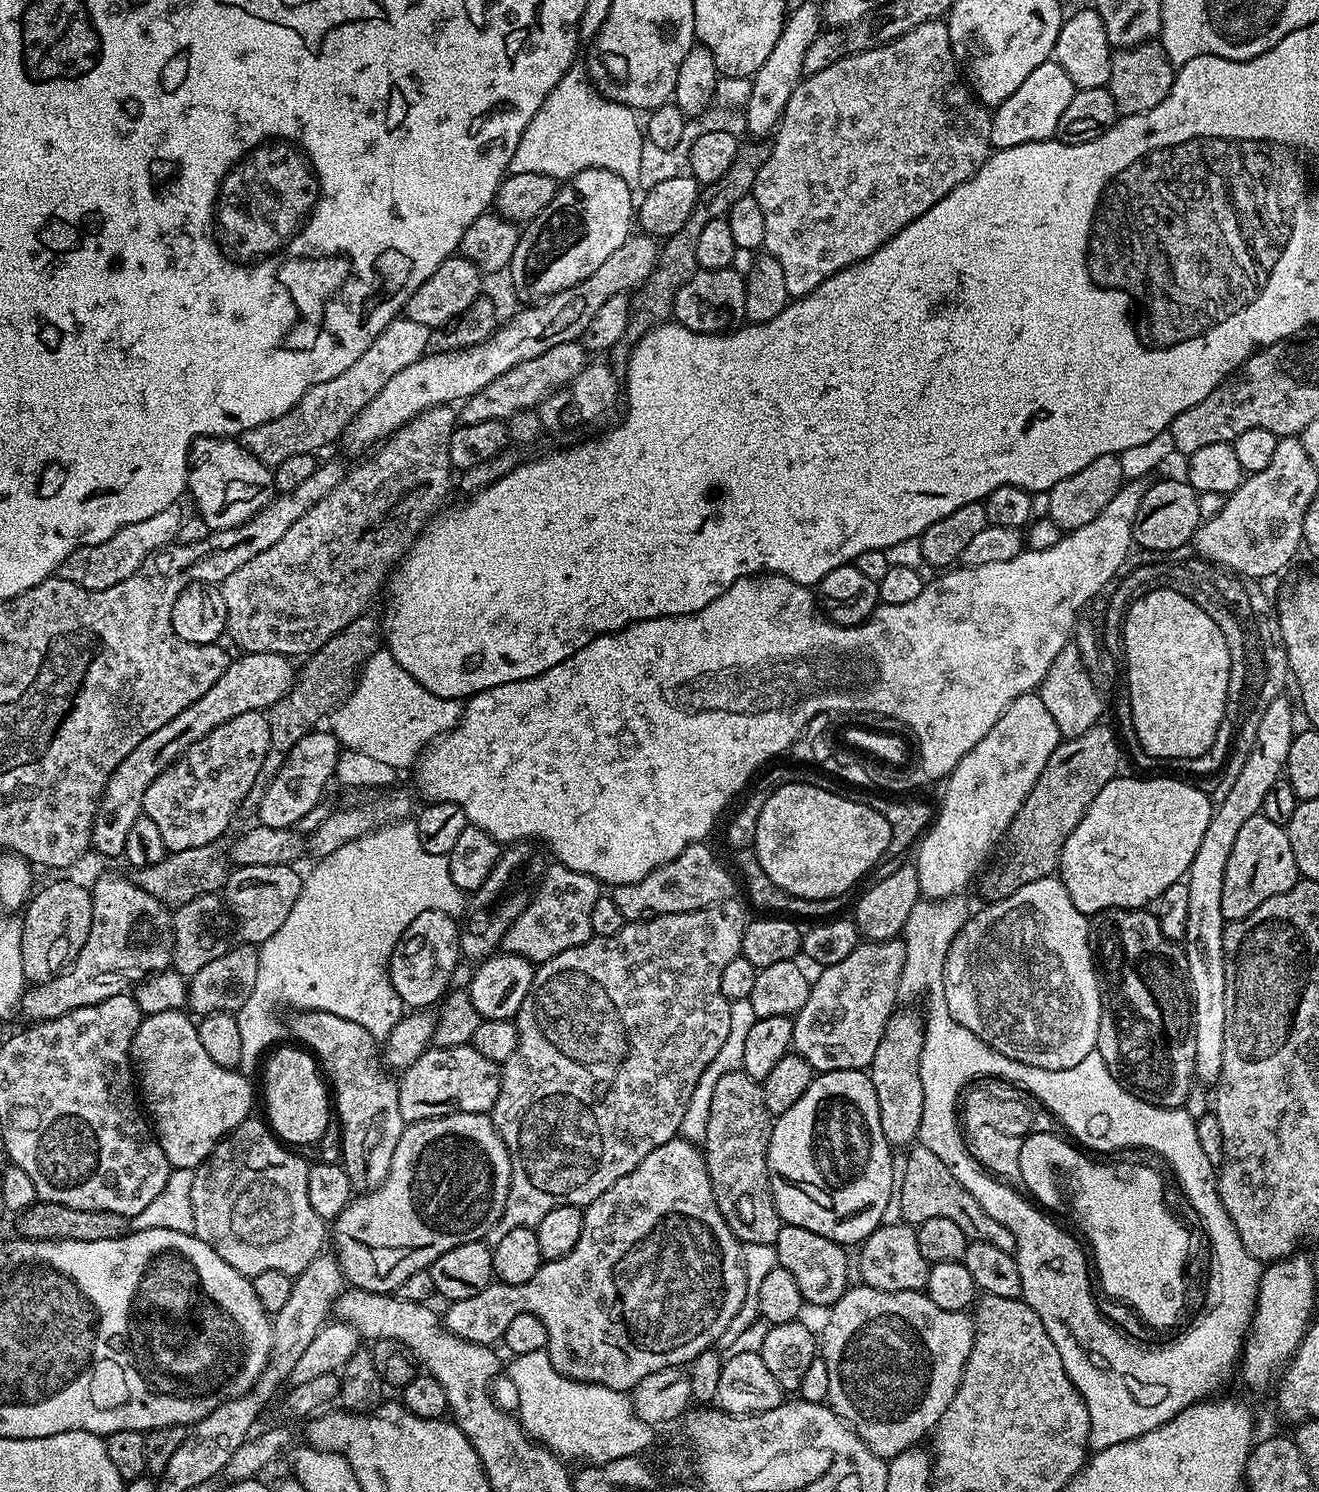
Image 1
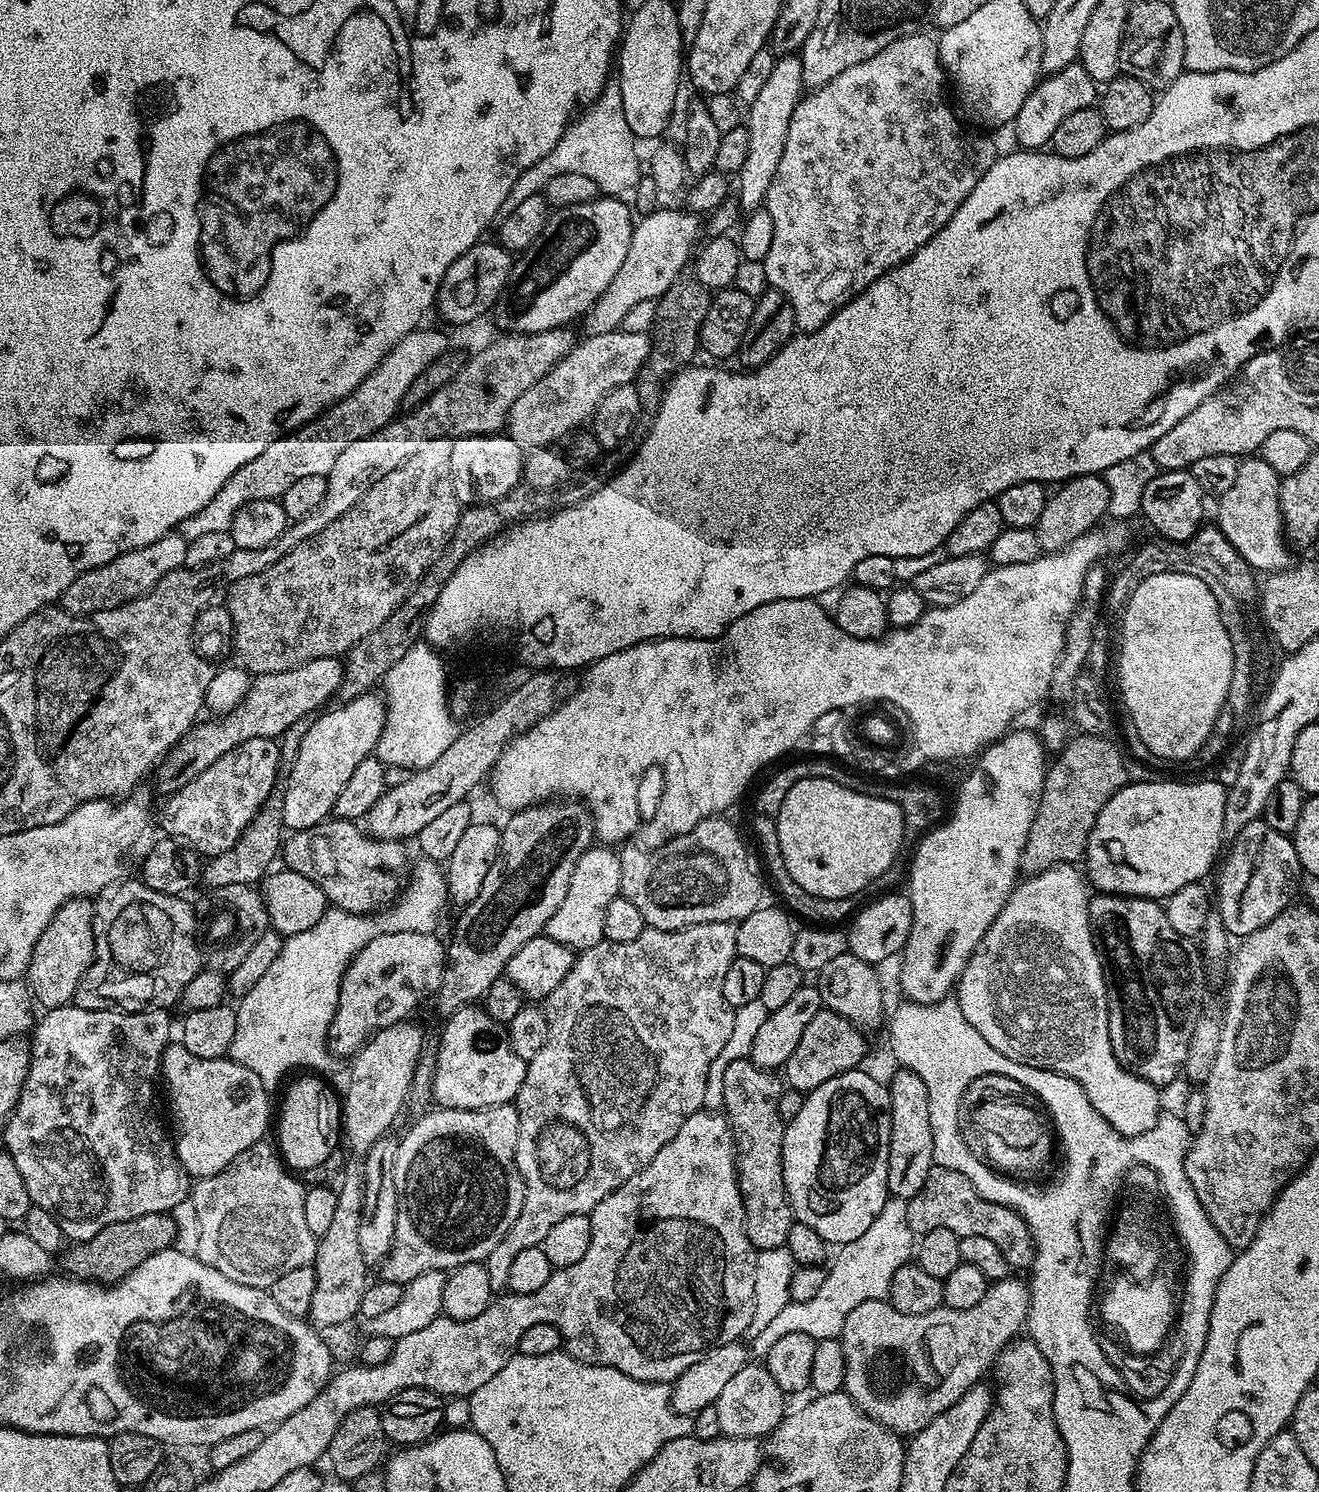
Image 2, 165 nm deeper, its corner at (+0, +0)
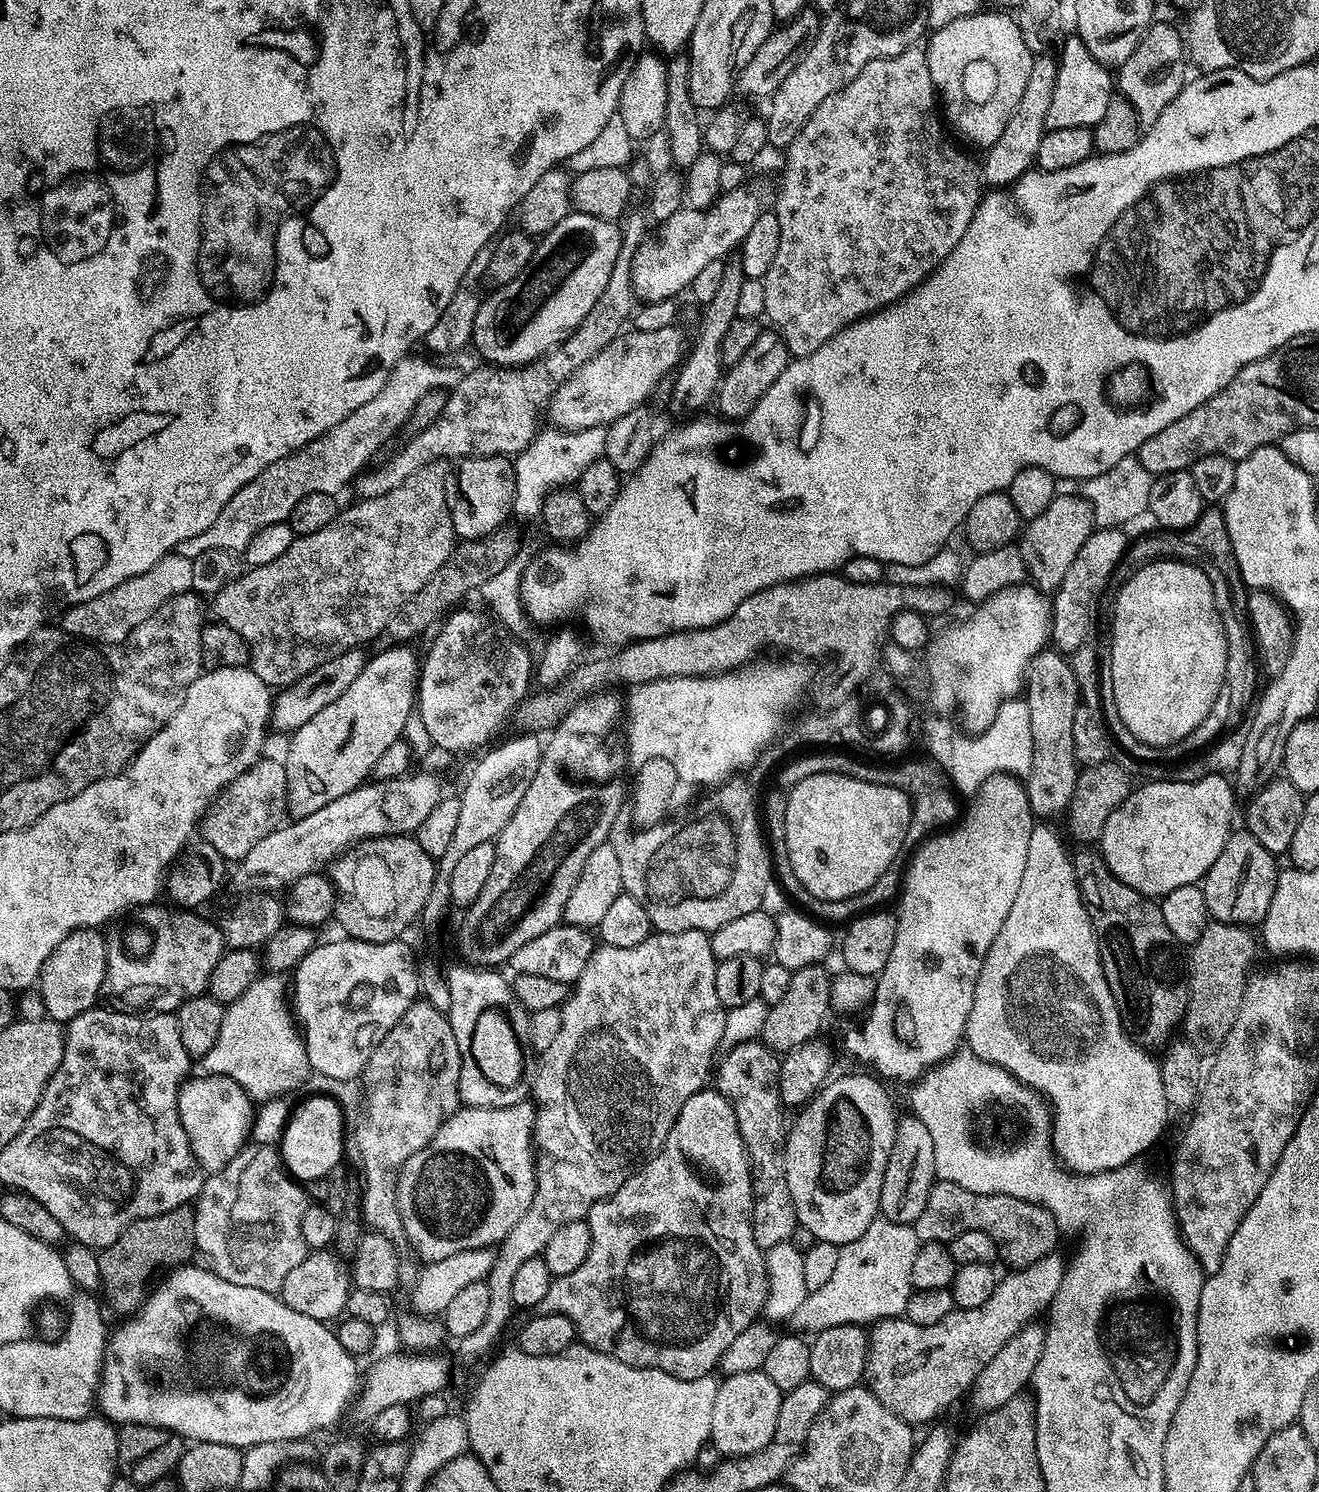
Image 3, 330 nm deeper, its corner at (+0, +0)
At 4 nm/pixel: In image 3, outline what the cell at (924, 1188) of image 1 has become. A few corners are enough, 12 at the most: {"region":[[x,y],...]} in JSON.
{"region":[[942,1179],[920,1242],[982,1230],[1012,1270],[1057,1247],[1056,1219],[1022,1198]]}

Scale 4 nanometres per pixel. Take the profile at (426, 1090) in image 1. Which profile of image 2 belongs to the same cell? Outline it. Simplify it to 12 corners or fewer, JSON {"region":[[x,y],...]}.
{"region":[[483,1007],[443,1021],[430,1095],[442,1108],[515,1101],[528,1061]]}

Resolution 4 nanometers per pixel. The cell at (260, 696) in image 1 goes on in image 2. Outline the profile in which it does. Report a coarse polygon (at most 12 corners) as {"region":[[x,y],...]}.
{"region":[[335,656],[261,672],[155,769],[171,794],[250,738],[279,738],[340,690]]}

